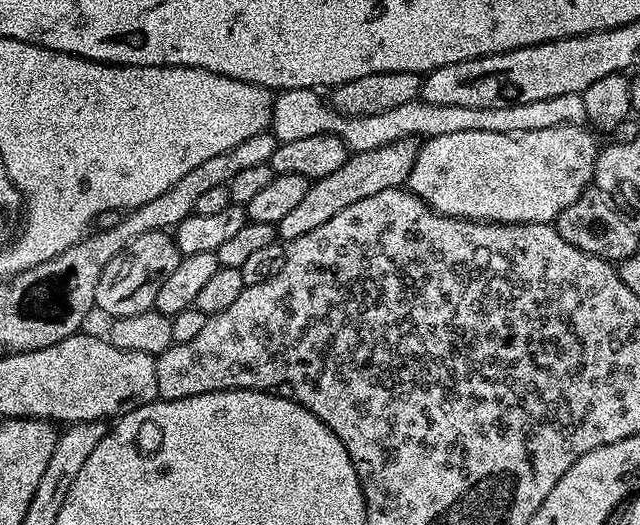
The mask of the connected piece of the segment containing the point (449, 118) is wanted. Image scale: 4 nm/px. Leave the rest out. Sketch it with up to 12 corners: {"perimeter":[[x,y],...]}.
{"perimeter":[[315,89],[281,91],[280,143],[338,135],[352,152],[445,133],[582,126],[580,94],[508,107],[409,105],[339,114]]}

